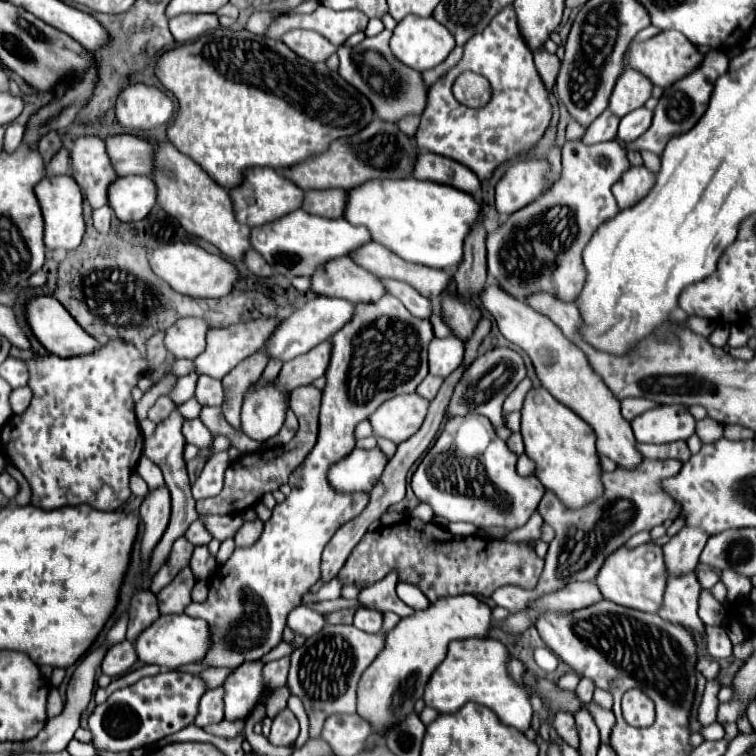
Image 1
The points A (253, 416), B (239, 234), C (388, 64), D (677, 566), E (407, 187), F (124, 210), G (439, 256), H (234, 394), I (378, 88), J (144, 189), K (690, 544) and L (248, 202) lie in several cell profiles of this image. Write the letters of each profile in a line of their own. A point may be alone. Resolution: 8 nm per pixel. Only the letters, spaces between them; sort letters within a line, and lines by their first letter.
A
B
C I
D K
E G
F J
H
L

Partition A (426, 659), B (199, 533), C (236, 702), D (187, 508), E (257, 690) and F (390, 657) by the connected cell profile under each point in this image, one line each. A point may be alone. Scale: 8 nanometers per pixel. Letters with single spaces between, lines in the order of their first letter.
A F
B
C E
D

